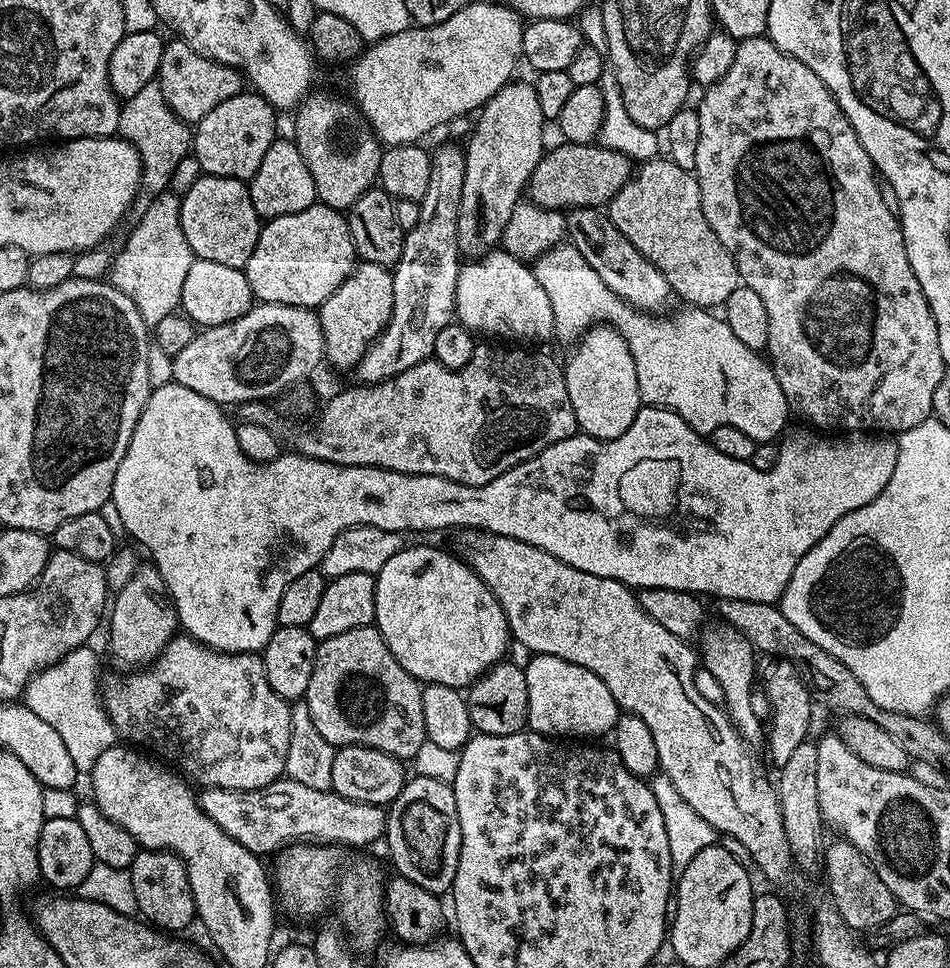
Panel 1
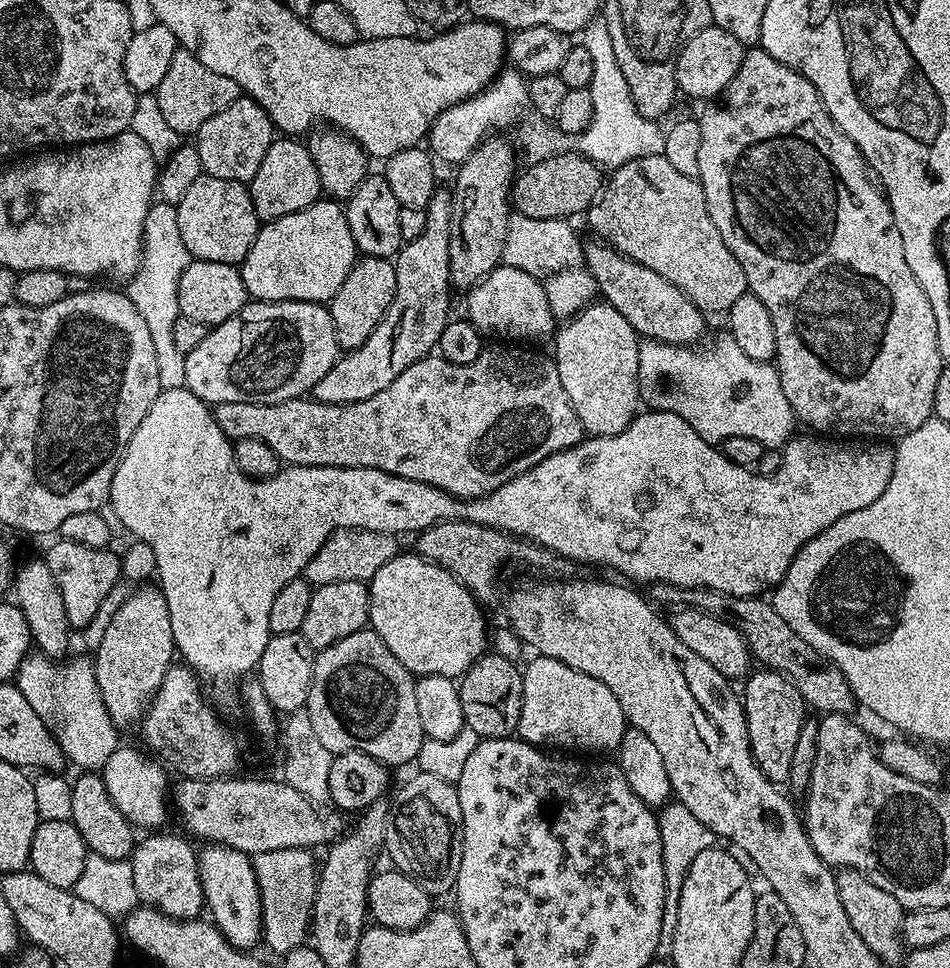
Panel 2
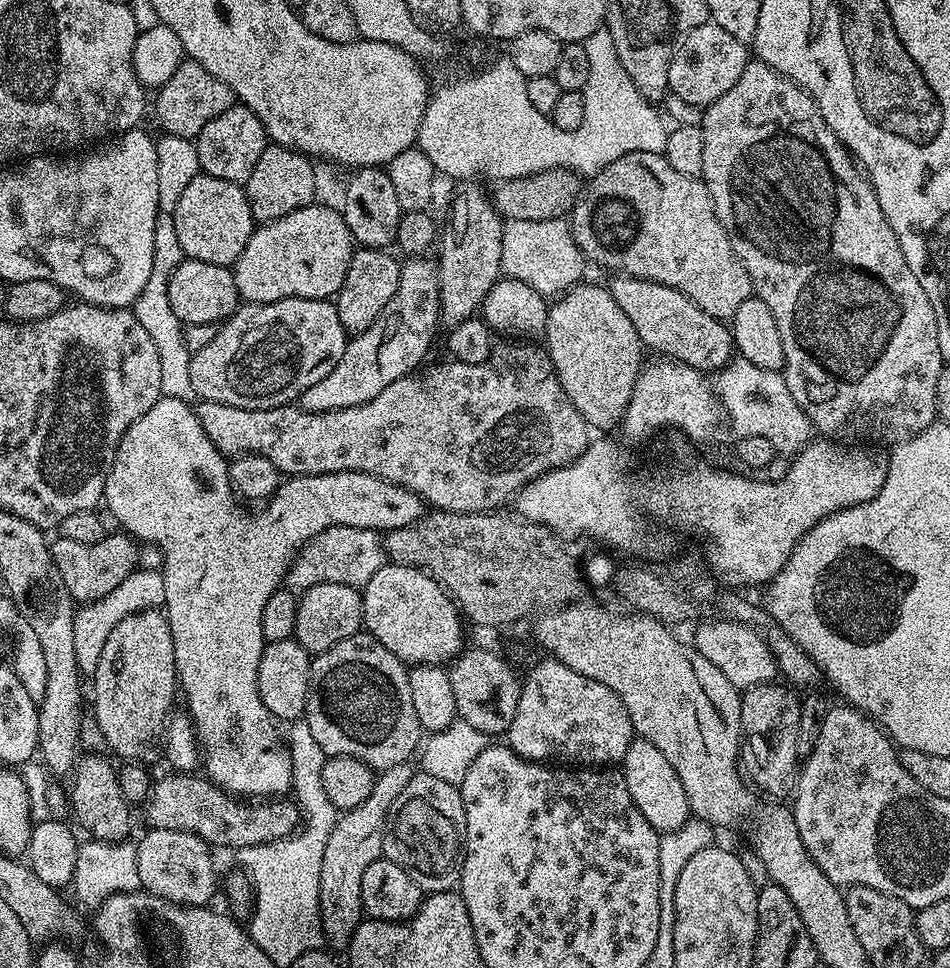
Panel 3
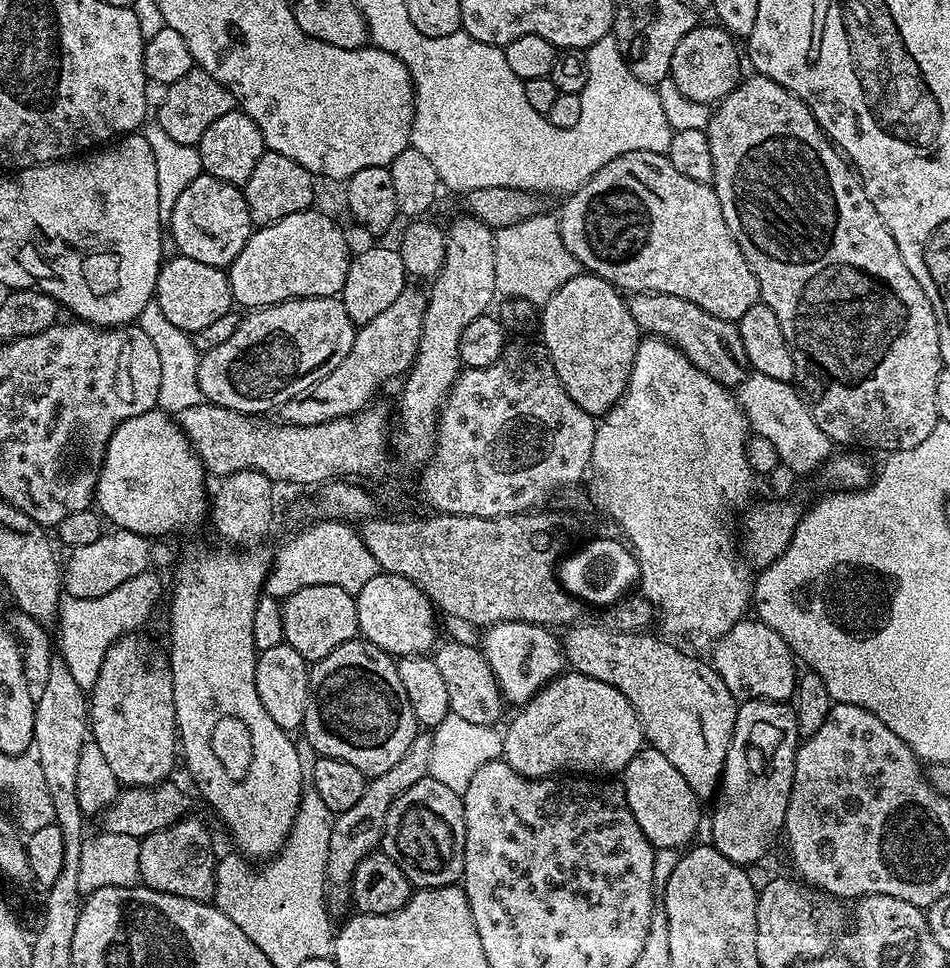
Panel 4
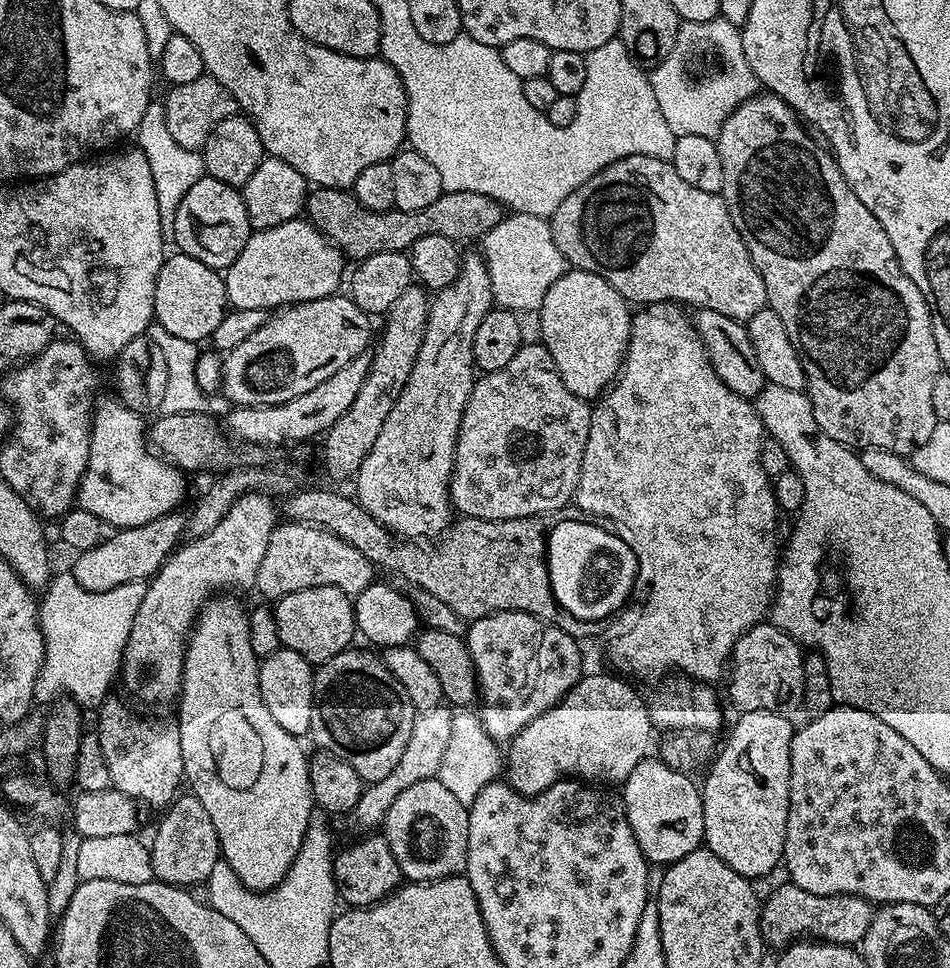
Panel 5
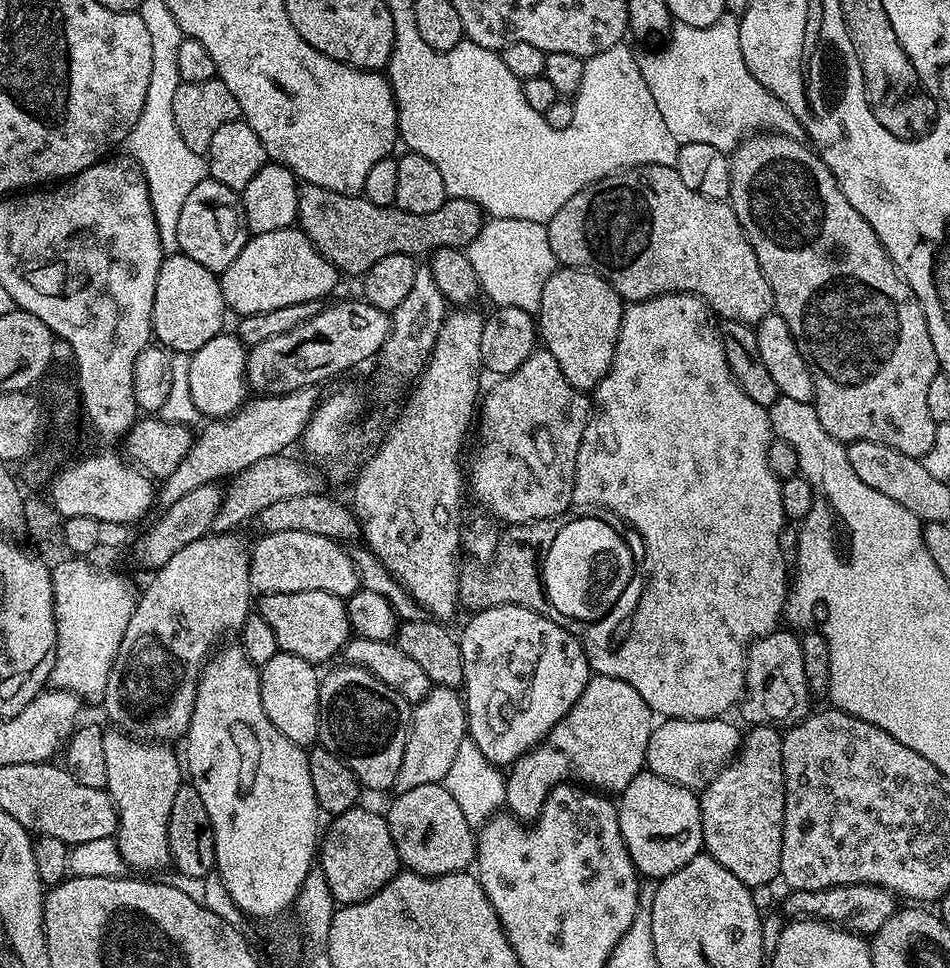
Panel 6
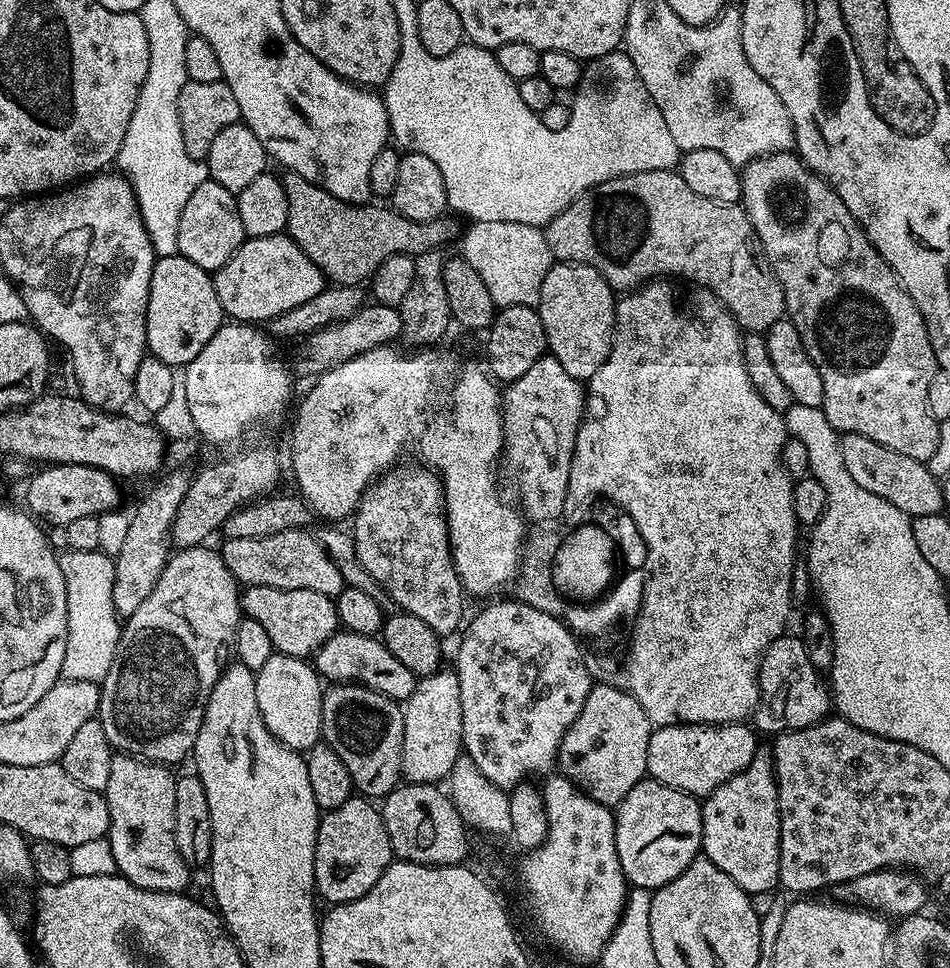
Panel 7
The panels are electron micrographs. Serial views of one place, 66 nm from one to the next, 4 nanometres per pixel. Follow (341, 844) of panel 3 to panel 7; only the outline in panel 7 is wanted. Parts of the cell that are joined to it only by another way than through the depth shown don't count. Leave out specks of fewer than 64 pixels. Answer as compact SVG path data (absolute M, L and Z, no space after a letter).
M441 670L417 679L414 694L403 701L404 717L402 718L402 762L400 771L403 779L409 784L439 785L447 781L448 776L462 758L464 739L462 738L462 694L458 694L458 678L455 671Z

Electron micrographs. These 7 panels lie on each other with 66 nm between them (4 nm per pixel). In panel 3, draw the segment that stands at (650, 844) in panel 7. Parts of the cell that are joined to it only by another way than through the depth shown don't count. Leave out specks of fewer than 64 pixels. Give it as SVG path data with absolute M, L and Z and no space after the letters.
M633 738L630 746L626 746L626 754L622 761L622 771L630 798L634 806L661 834L678 830L678 826L687 824L690 819L686 790L682 790L682 782L678 782L678 774L674 774L674 766L666 762L666 757L651 742Z

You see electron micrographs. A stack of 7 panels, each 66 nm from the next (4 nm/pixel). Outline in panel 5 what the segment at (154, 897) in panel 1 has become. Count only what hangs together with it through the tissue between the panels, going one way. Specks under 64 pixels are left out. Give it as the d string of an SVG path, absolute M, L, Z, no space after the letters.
M180 794L161 816L164 817L161 818L148 849L155 879L176 888L191 889L192 884L203 885L210 878L210 870L214 870L214 862L222 859L218 830L214 830L214 822L210 822L206 806L202 806L197 796Z

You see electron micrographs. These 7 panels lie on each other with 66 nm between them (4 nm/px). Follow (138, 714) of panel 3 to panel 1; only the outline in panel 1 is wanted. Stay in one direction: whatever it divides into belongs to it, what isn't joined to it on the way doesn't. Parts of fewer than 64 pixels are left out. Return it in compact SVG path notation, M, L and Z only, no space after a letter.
M142 566L134 578L130 578L130 582L126 582L126 586L115 593L110 604L110 616L111 612L108 644L112 647L113 658L124 670L140 670L151 664L178 632L176 608L170 602L162 574L154 566Z

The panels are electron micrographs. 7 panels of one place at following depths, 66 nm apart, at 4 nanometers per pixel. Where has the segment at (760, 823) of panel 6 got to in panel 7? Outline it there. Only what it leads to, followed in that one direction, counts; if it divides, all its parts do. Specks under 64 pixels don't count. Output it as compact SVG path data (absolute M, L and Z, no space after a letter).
M757 751L746 770L703 797L702 852L746 893L773 891L780 884L780 807L771 751Z

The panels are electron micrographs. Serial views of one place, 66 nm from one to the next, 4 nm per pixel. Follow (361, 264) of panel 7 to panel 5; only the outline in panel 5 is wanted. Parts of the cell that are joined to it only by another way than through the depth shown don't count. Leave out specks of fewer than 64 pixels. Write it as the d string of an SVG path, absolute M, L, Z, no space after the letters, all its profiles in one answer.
M313 187L308 193L307 219L324 233L349 261L359 262L370 258L370 254L383 252L407 253L412 244L424 235L438 234L455 242L483 238L488 231L504 219L505 209L494 198L486 194L474 194L470 190L444 192L426 210L421 212L375 212L366 210L362 202L351 191L335 188Z

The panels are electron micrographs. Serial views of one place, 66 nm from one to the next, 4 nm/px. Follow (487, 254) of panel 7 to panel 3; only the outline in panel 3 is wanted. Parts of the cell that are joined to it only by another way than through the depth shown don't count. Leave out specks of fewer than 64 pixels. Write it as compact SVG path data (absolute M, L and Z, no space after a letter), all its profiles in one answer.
M567 219L542 222L510 220L505 223L500 270L507 279L524 282L541 296L552 298L581 283L585 279L584 267L586 267L584 255L574 242Z

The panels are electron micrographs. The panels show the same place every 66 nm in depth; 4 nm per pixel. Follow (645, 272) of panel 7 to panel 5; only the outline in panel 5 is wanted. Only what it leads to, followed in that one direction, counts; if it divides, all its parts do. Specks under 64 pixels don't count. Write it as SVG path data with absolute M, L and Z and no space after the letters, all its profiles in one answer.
M634 154L606 166L598 174L594 174L594 178L590 178L582 186L578 186L578 190L574 190L574 194L570 194L570 198L566 198L558 206L558 210L550 218L550 223L554 234L554 246L558 246L558 250L562 250L565 261L572 268L581 268L606 278L606 282L610 282L610 286L614 286L614 290L618 290L618 294L622 294L622 298L633 305L647 306L669 302L681 306L692 304L693 309L714 310L717 314L726 314L726 318L747 322L768 303L766 282L762 282L762 274L758 274L758 266L754 266L754 262L750 258L750 250L746 250L746 242L742 242L742 234L738 234L738 226L734 226L734 218L730 218L730 210L726 210L723 196L690 186L690 182L686 182L678 175L678 170L674 170L671 162L657 156Z

